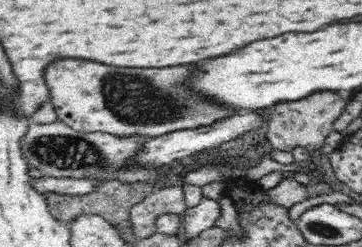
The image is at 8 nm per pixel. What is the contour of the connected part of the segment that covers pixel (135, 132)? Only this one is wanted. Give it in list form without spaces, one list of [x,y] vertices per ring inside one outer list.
[[[57,59],[47,65],[45,83],[51,94],[50,103],[60,122],[79,133],[107,133],[125,137],[148,137],[149,139],[171,134],[181,129],[197,129],[213,125],[225,117],[247,113],[247,111],[229,110],[209,103],[207,98],[199,97],[183,87],[183,81],[191,73],[191,65],[179,65],[171,69],[115,69],[111,65],[101,65],[95,61],[83,59]]]

